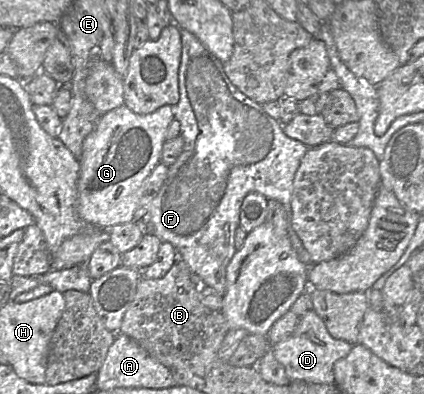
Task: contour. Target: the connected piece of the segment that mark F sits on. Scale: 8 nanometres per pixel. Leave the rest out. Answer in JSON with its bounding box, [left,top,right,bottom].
[135,29,309,293]

